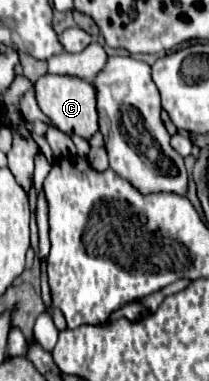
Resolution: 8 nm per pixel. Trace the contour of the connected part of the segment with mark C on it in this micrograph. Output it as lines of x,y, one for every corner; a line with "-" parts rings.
43,75
35,83
35,95
41,111
55,123
63,133
75,133
83,139
89,139
99,131
99,113
97,113
97,89
93,83
83,81
73,75

